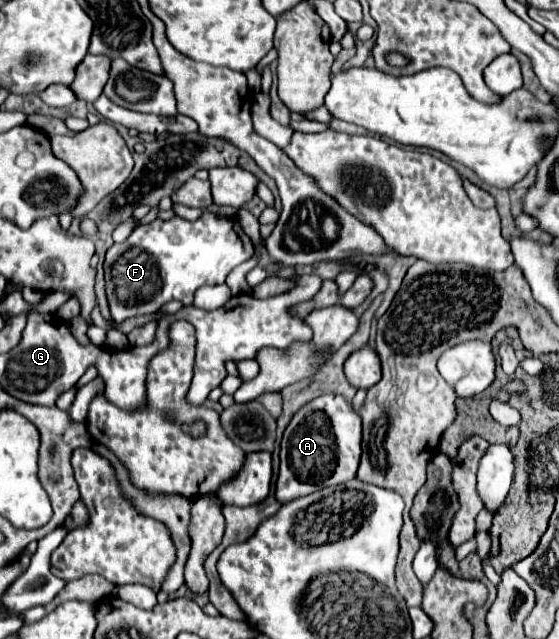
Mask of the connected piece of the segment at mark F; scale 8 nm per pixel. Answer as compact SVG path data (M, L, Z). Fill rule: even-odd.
M204 212L198 220L190 222L180 216L172 220L156 218L150 224L140 224L126 242L114 244L106 252L104 274L106 274L106 296L114 322L124 322L126 318L158 312L166 302L180 300L184 306L192 304L194 292L206 284L222 284L226 276L242 262L252 256L252 242L244 234L242 226L236 218L224 218L210 212Z

